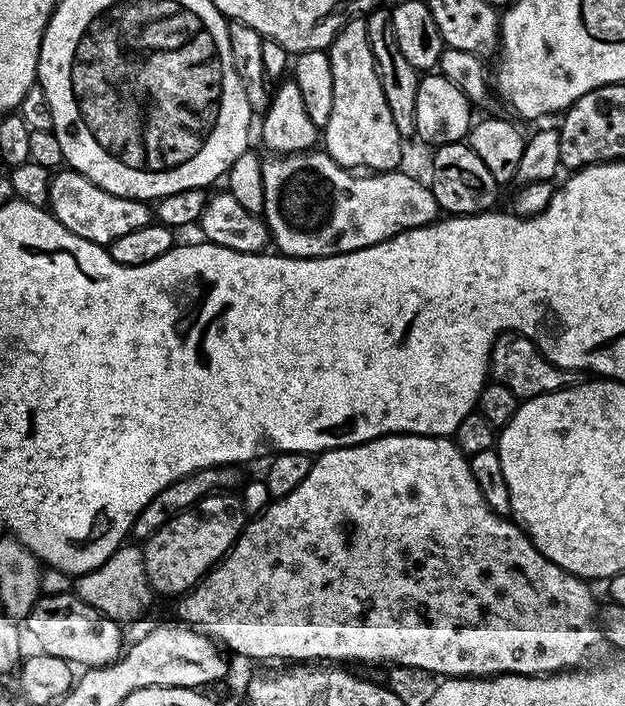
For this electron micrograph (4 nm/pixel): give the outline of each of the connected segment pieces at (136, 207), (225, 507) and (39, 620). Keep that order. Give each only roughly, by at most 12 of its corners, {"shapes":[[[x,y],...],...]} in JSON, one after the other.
{"shapes":[[[71,170],[49,179],[52,217],[105,246],[154,220],[145,201]],[[213,494],[143,545],[157,593],[192,591],[232,549],[241,501]],[[72,592],[24,624],[42,652],[84,670],[115,663],[123,627]]]}

